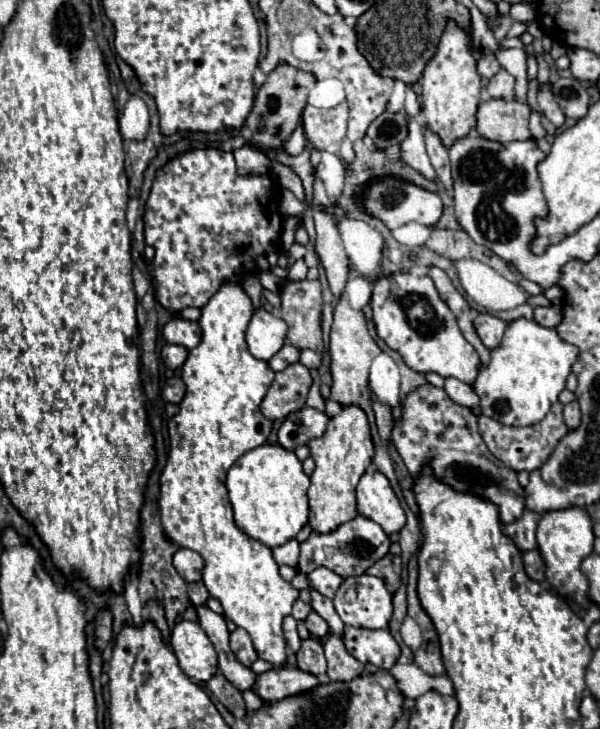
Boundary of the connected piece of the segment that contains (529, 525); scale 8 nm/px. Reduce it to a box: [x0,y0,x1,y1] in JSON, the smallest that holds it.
[502,511,538,551]

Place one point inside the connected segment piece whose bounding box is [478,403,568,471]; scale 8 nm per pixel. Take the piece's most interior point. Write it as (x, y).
(523, 448)

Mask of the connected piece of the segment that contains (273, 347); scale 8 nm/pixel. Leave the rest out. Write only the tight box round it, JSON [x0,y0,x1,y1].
[246,305,288,361]

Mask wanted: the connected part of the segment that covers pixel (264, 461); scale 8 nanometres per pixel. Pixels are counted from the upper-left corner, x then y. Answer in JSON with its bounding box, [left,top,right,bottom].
[226,445,310,549]

